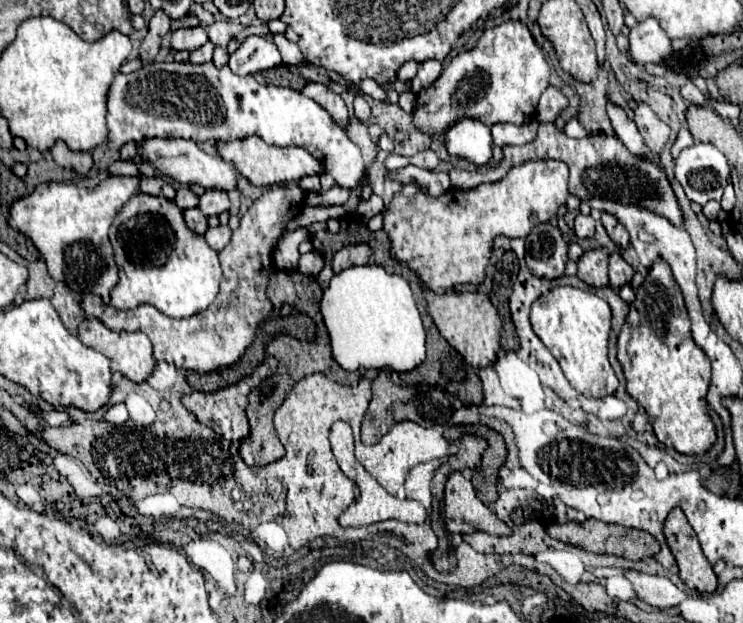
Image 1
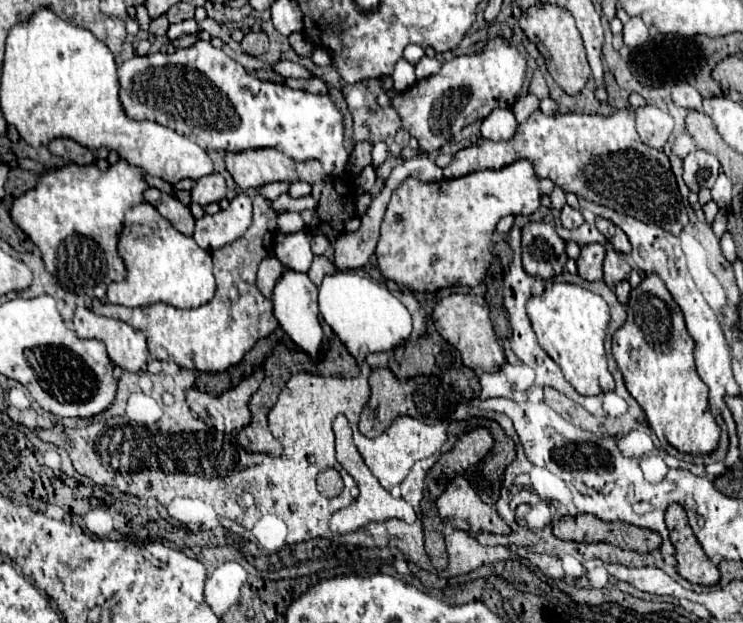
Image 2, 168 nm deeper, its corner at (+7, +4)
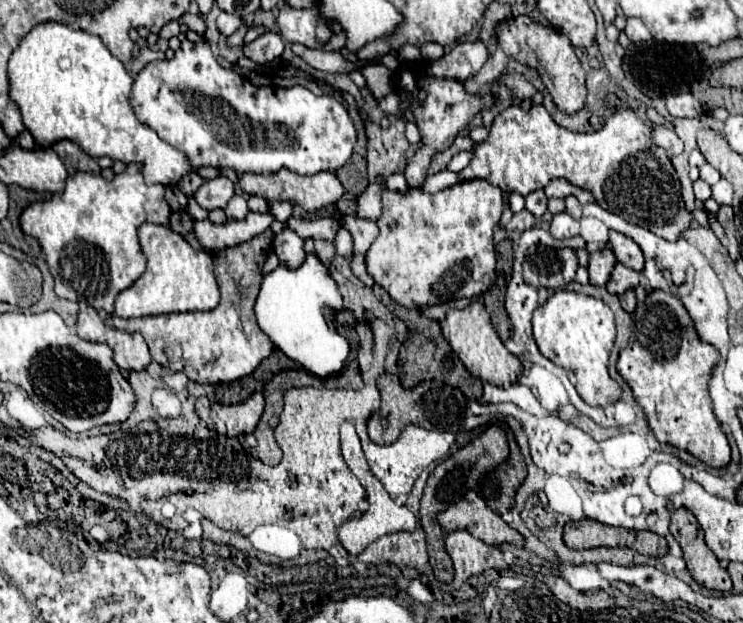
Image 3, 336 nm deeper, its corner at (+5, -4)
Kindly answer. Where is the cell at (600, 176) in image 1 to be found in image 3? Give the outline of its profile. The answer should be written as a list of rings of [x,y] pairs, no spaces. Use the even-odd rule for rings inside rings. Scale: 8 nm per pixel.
[[[533,105],[531,109],[523,107],[507,107],[501,111],[491,125],[489,139],[473,147],[475,159],[459,173],[459,179],[487,179],[491,185],[507,189],[511,193],[521,193],[523,197],[529,195],[535,189],[543,189],[551,179],[567,179],[571,185],[577,185],[581,189],[587,189],[595,195],[595,201],[603,205],[603,209],[611,213],[619,213],[625,221],[631,221],[635,225],[643,225],[651,233],[675,241],[685,229],[689,229],[689,223],[693,215],[685,209],[685,203],[681,199],[681,187],[677,173],[671,165],[671,159],[667,157],[663,147],[657,147],[651,141],[651,125],[637,117],[633,109],[619,109],[615,111],[603,125],[603,129],[595,133],[573,133],[563,127],[559,127],[543,105]]]

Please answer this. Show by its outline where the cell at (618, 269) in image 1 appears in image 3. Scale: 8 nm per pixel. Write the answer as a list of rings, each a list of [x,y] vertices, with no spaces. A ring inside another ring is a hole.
[[[617,263],[607,283],[607,291],[613,295],[623,295],[627,289],[635,289],[637,285],[639,285],[639,273],[625,267],[623,263]]]

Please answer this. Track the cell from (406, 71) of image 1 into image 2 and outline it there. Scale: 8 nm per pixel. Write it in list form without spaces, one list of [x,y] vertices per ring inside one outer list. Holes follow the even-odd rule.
[[[407,45],[407,47],[405,47],[405,53],[403,53],[403,59],[409,61],[411,65],[417,65],[423,55],[425,55],[425,53],[423,53],[423,49],[421,49],[419,45]]]

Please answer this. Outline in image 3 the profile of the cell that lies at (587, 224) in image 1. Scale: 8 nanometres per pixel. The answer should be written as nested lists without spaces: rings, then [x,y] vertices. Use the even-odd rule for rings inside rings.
[[[557,213],[557,215],[553,217],[553,221],[551,221],[549,233],[551,233],[555,239],[575,237],[575,235],[579,235],[579,221],[573,219],[569,213]]]

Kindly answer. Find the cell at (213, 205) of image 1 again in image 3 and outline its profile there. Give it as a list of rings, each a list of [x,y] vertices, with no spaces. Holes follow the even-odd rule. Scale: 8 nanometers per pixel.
[[[215,177],[215,179],[207,179],[199,191],[195,193],[195,201],[207,209],[207,211],[213,211],[213,209],[225,209],[225,205],[229,203],[229,199],[235,195],[235,189],[233,189],[233,183],[227,179],[227,177]]]

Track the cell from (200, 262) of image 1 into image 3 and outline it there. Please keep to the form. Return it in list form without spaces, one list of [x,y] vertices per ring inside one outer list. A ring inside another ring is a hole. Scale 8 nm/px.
[[[143,223],[139,227],[139,241],[143,255],[147,257],[147,271],[137,279],[133,287],[117,295],[117,317],[127,319],[177,311],[209,311],[219,305],[219,289],[213,277],[211,253],[193,249],[179,233],[155,223]]]

